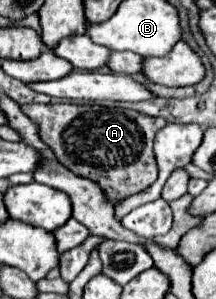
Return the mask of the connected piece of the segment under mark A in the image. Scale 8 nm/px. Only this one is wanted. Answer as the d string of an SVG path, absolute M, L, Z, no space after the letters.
M22 105L22 111L40 125L42 141L54 151L56 159L78 177L90 179L100 185L102 193L110 203L120 203L130 195L146 191L158 177L156 157L152 151L154 135L166 125L162 117L142 115L138 111L122 109L122 107L100 107L100 105Z

